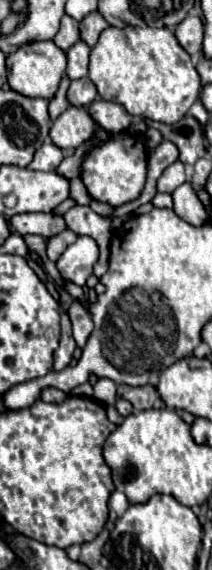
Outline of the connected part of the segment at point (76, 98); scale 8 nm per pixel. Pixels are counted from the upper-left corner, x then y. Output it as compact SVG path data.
M90 78L72 80L72 84L68 88L68 102L72 106L84 106L86 108L96 96L98 96L98 92L96 92L96 86L92 84Z

